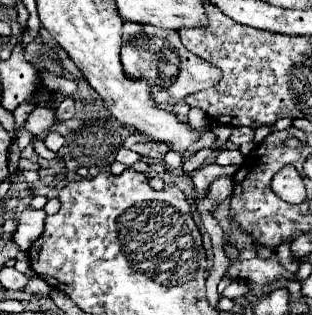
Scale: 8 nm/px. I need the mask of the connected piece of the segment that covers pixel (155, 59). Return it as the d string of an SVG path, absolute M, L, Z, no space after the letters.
M124 21L122 27L122 69L128 79L144 79L150 85L150 95L158 105L178 105L188 95L214 87L222 73L212 63L190 53L182 41L178 31L168 31L152 25L140 25L132 21Z

